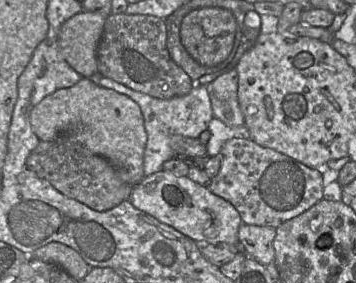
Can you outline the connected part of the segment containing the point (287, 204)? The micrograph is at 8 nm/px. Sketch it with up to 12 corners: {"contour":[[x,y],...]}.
{"contour":[[250,138],[228,140],[209,189],[277,228],[323,199],[323,177]]}

